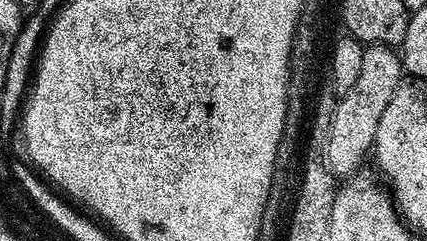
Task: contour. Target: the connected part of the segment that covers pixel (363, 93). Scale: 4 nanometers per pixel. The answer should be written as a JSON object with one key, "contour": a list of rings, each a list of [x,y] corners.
{"contour":[[[372,44],[364,47],[360,74],[356,84],[337,97],[334,113],[328,118],[330,133],[326,136],[324,163],[335,178],[349,178],[363,167],[362,158],[373,149],[376,126],[384,115],[396,86],[404,79],[401,55],[391,45]]]}

